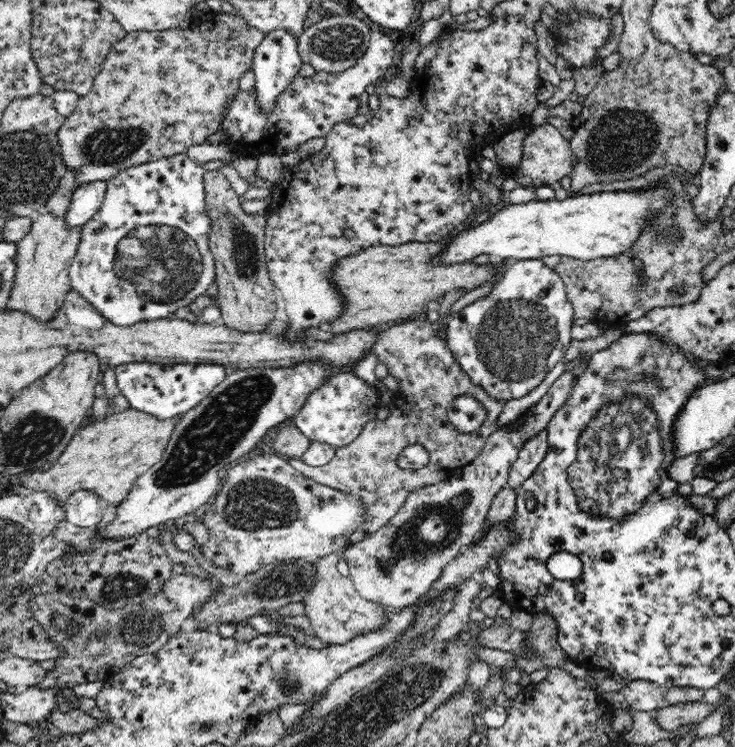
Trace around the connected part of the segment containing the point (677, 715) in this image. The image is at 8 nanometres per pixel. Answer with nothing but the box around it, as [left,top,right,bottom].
[655,700,716,731]

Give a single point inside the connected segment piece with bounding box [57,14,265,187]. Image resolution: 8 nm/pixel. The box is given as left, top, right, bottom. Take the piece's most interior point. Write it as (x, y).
(158, 93)

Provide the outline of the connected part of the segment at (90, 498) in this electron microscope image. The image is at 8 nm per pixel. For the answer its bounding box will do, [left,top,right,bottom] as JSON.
[65,490,104,528]

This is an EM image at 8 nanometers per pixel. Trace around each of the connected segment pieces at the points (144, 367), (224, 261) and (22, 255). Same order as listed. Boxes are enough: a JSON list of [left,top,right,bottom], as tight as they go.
[[114,362,227,420],[204,170,277,332],[7,211,81,321]]

